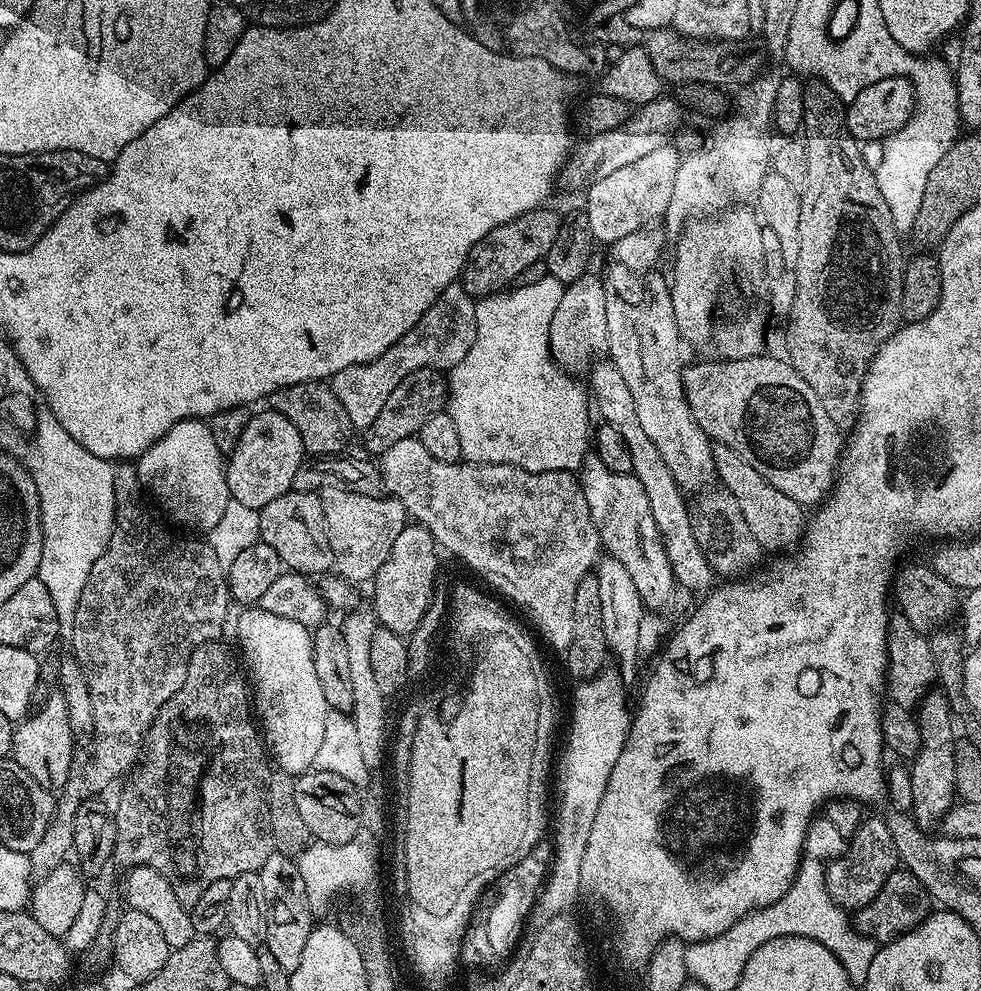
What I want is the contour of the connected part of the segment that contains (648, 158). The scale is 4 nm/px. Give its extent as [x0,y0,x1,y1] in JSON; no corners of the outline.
[586,143,681,246]

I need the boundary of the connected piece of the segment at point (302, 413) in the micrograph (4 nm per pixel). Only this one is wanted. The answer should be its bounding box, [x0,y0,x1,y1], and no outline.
[266,380,354,458]

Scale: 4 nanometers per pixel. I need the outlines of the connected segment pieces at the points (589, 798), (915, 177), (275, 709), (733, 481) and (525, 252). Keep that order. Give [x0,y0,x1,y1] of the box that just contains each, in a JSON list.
[[530,670,633,926],[874,114,962,234],[236,606,330,772],[712,443,806,552],[462,206,562,298]]

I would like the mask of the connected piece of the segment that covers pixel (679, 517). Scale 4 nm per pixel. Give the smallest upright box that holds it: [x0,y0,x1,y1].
[588,360,714,593]

